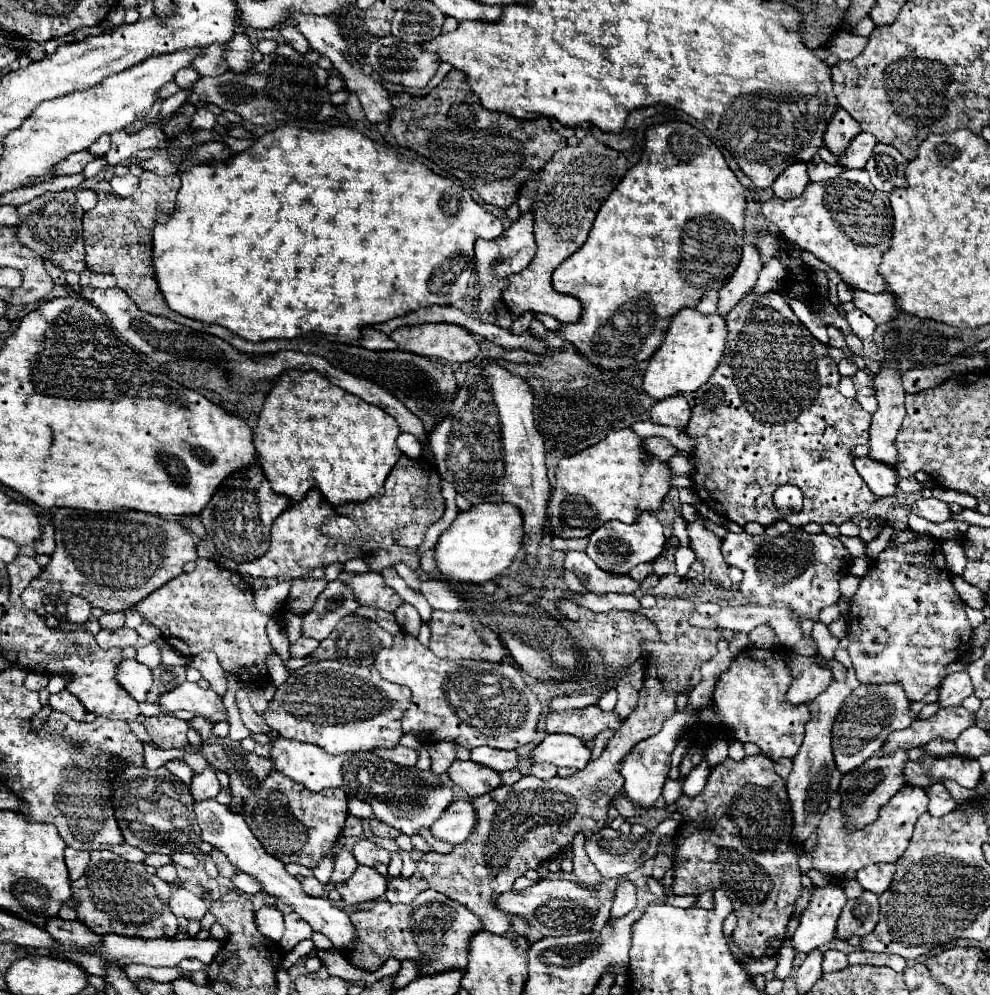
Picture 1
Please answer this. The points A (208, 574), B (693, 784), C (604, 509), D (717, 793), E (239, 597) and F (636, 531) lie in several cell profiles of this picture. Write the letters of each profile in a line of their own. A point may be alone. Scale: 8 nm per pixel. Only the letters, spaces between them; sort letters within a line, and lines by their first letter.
A E
B
C
D
F

